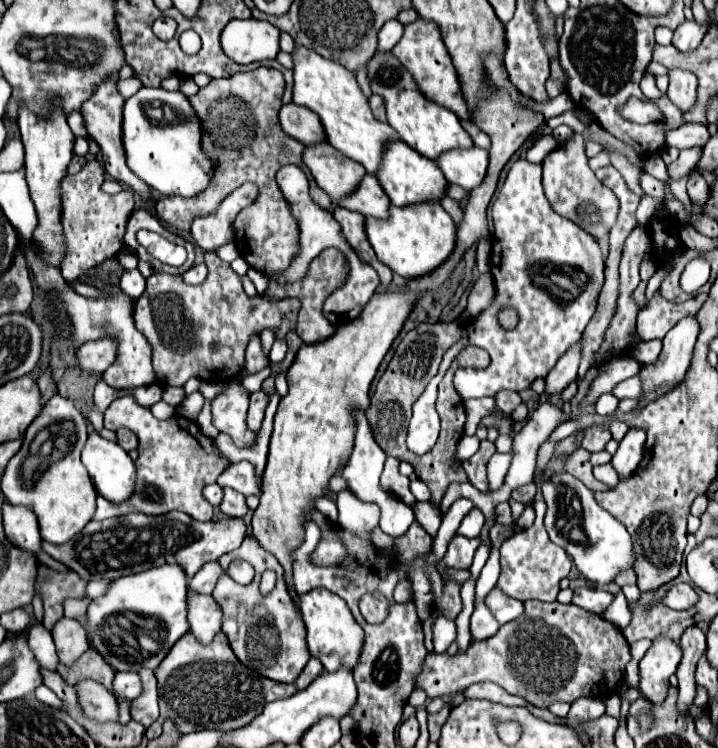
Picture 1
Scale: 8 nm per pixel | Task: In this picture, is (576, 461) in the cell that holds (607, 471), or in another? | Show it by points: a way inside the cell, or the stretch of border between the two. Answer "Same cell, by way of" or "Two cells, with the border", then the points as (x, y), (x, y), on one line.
Two cells, with the border (593, 467), (594, 478), (598, 482), (605, 484), (608, 490)

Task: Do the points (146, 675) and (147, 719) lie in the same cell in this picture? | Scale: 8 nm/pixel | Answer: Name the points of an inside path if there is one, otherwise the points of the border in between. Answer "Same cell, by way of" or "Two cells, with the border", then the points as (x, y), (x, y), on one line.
Same cell, by way of (150, 697)

